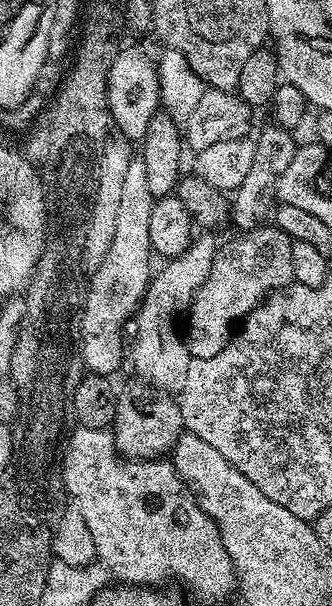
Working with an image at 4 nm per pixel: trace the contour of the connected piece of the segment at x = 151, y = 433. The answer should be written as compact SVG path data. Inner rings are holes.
M133 378L125 389L122 387L118 391L111 431L115 446L126 460L159 460L168 457L184 426L181 405L170 393L160 392L140 378Z

